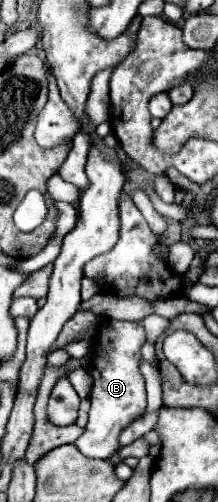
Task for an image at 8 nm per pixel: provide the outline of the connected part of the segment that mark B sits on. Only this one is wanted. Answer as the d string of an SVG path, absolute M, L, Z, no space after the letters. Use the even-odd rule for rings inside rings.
M104 318L98 326L98 334L92 346L92 362L90 374L94 378L94 386L90 392L90 420L82 438L74 444L84 456L90 458L108 458L112 452L118 450L118 436L120 432L138 420L146 412L146 388L144 376L140 374L140 348L146 342L146 330L140 322L120 322L112 318Z

